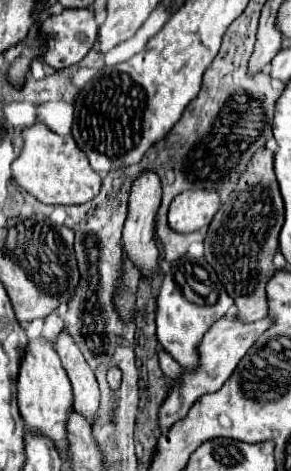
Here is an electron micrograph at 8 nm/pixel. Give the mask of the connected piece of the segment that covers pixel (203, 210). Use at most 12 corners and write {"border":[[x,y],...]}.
{"border":[[210,189],[180,193],[168,213],[178,233],[206,227],[220,209]]}

